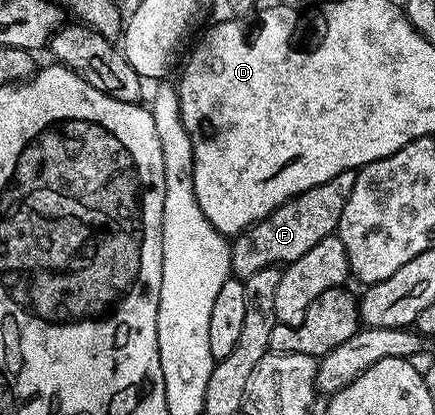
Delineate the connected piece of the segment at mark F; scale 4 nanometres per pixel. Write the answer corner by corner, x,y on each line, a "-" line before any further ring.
357,171
341,172
328,182
320,182
320,186
312,186
312,190
304,190
284,202
272,214
263,220
257,220
251,228
246,228
233,237
230,245
230,270
235,277
245,278
256,274
256,270
264,270
275,266
285,266
296,262
320,238
335,235
340,214
344,214
344,202
348,202
348,194
352,194
352,186
356,186

